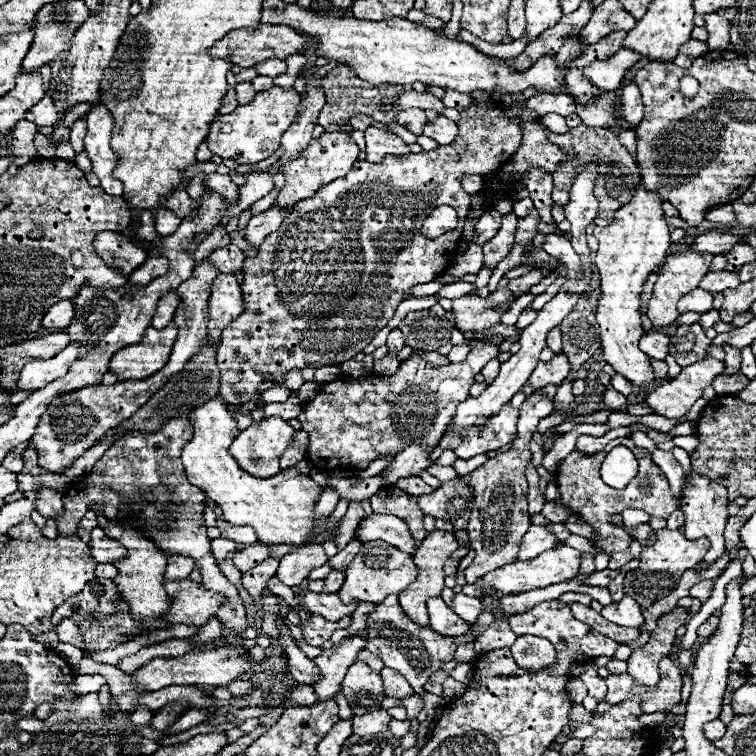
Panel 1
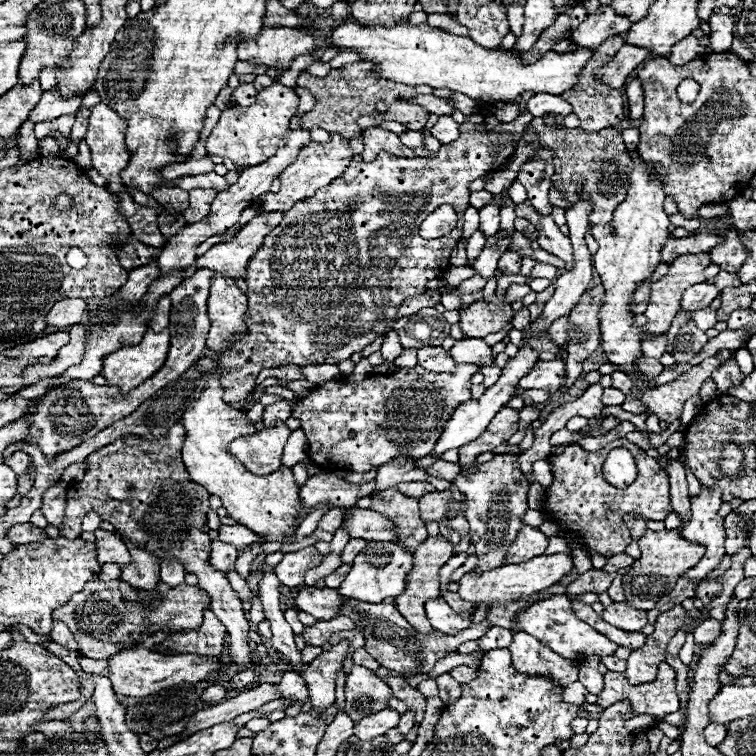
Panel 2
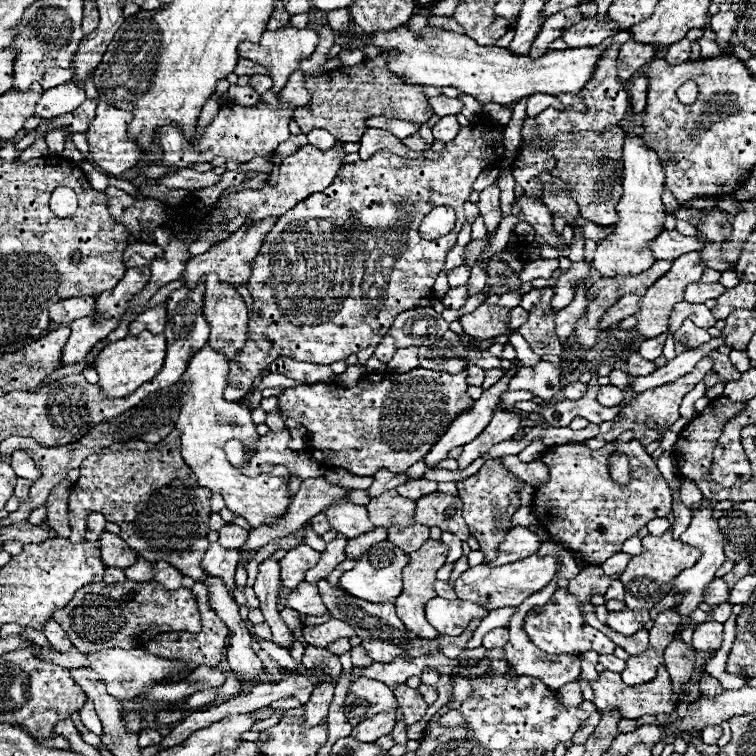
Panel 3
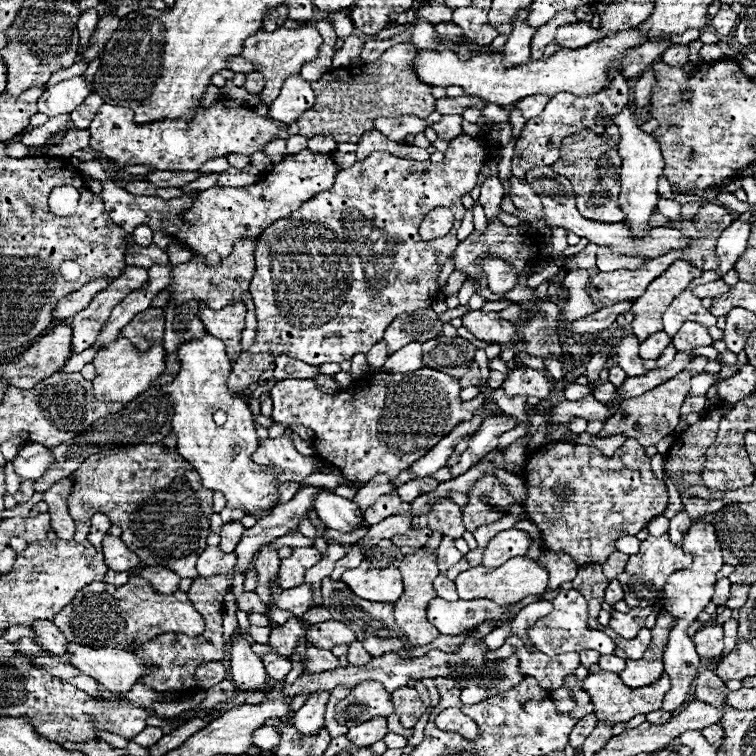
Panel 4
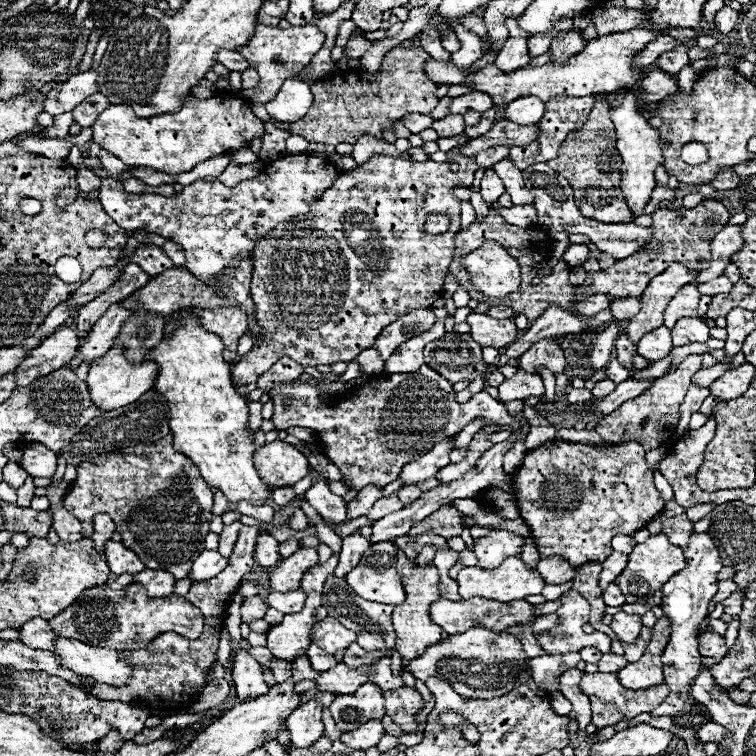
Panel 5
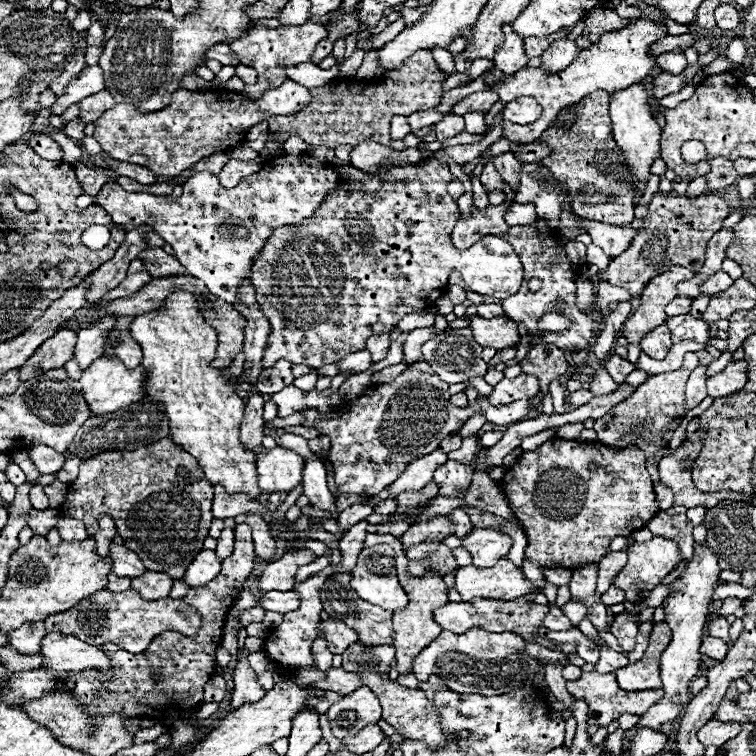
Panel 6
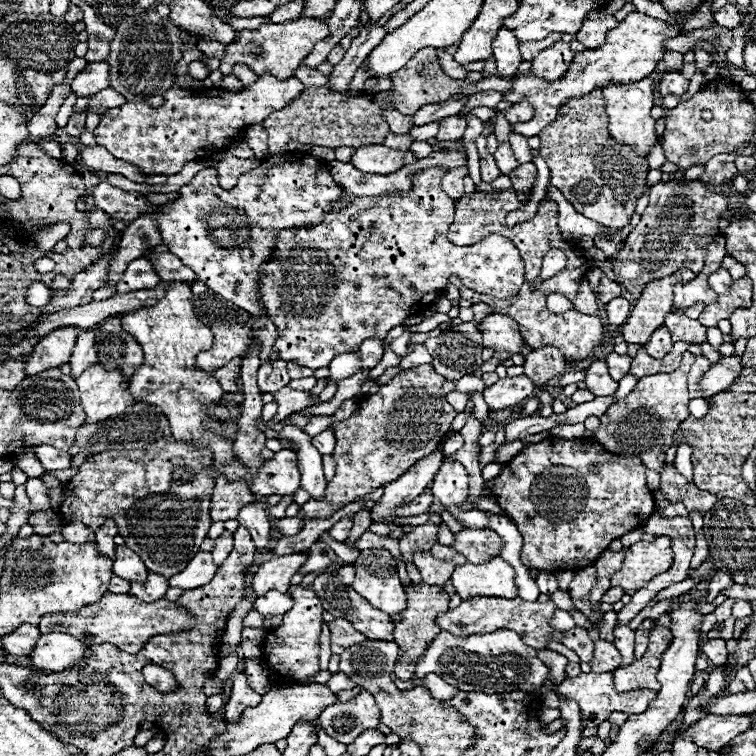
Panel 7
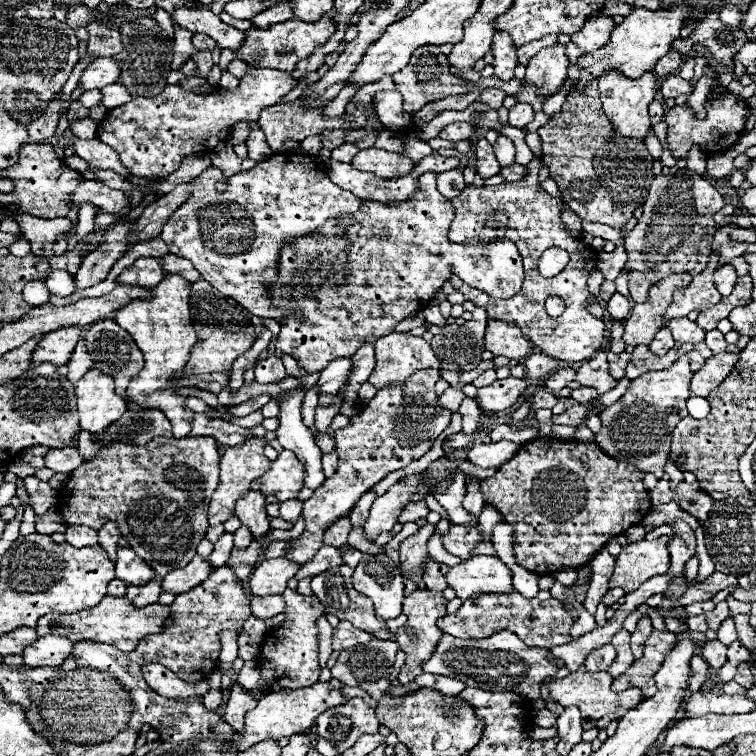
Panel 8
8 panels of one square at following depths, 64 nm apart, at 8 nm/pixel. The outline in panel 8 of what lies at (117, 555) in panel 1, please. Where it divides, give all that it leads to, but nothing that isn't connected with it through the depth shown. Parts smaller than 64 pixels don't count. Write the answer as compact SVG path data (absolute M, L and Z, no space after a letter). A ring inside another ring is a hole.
M118 548L116 578L124 580L130 586L144 586L148 580L154 578L154 572L130 548Z

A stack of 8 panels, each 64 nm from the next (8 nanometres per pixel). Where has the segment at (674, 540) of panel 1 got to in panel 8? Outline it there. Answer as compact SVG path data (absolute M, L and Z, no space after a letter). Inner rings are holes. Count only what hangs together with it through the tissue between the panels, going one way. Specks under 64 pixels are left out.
M668 536L658 540L640 540L622 548L616 570L610 578L610 588L622 588L626 594L638 590L640 584L656 574L666 574L670 568Z

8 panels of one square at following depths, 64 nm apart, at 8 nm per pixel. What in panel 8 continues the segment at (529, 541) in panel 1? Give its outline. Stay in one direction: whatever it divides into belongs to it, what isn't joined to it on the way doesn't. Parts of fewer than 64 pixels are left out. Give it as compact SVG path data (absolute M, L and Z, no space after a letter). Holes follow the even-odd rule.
M452 524L450 526L450 532L442 538L444 542L444 548L448 552L452 552L454 556L462 558L462 560L468 560L472 556L476 556L474 548L482 542L482 534L478 528L470 528L470 526L458 526L458 524Z

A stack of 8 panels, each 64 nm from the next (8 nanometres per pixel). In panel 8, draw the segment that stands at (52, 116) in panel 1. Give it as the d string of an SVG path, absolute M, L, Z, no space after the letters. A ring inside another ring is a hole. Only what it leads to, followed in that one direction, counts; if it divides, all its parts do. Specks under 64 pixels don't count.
M98 58L92 60L84 74L78 80L78 86L88 92L88 90L102 90L108 84L114 84L118 80L118 64L114 62L114 58Z

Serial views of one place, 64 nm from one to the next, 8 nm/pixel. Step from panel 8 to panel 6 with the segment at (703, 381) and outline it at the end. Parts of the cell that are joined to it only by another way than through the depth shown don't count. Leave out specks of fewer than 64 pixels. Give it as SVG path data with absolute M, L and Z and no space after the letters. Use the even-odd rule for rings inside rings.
M746 360L730 362L724 372L720 372L720 374L706 380L708 394L714 396L714 398L730 396L730 394L742 390L746 380L748 380L748 364L746 364Z

